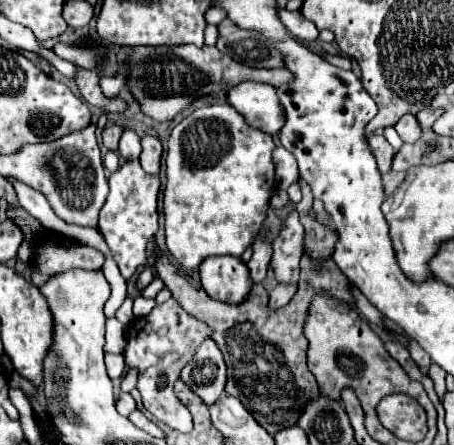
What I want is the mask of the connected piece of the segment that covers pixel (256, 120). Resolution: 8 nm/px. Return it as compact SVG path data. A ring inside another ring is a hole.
M241 82L229 90L229 104L237 108L253 128L261 128L267 134L279 134L285 124L285 112L275 88L269 84Z

